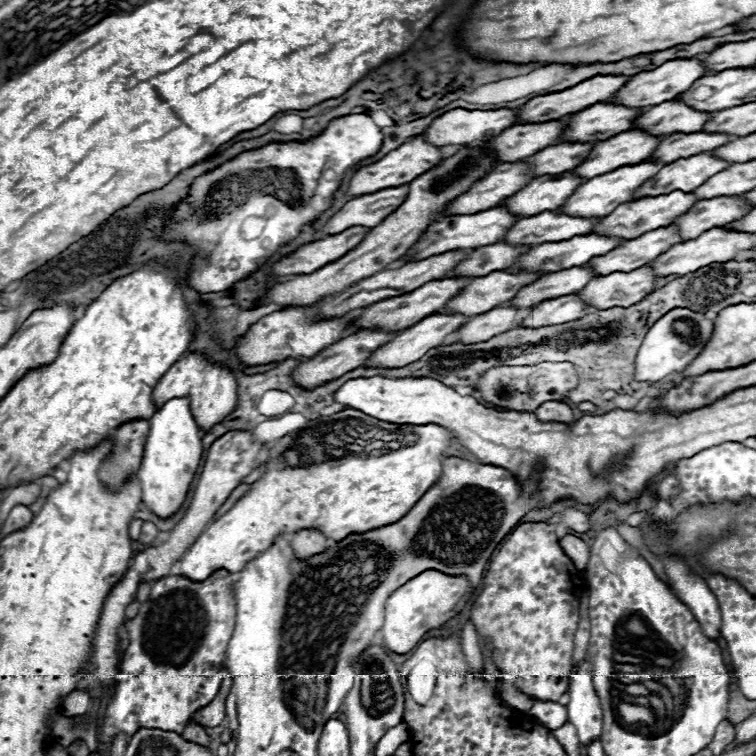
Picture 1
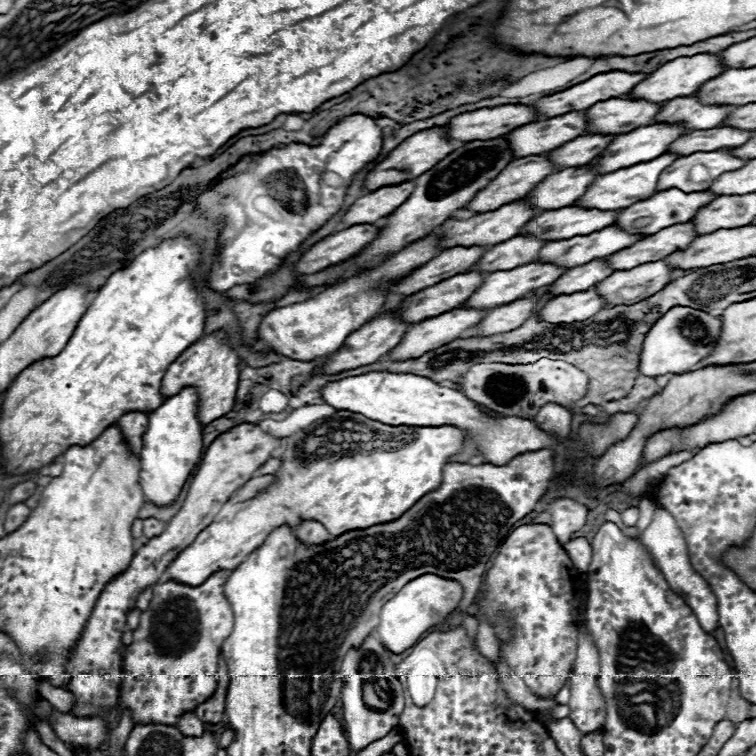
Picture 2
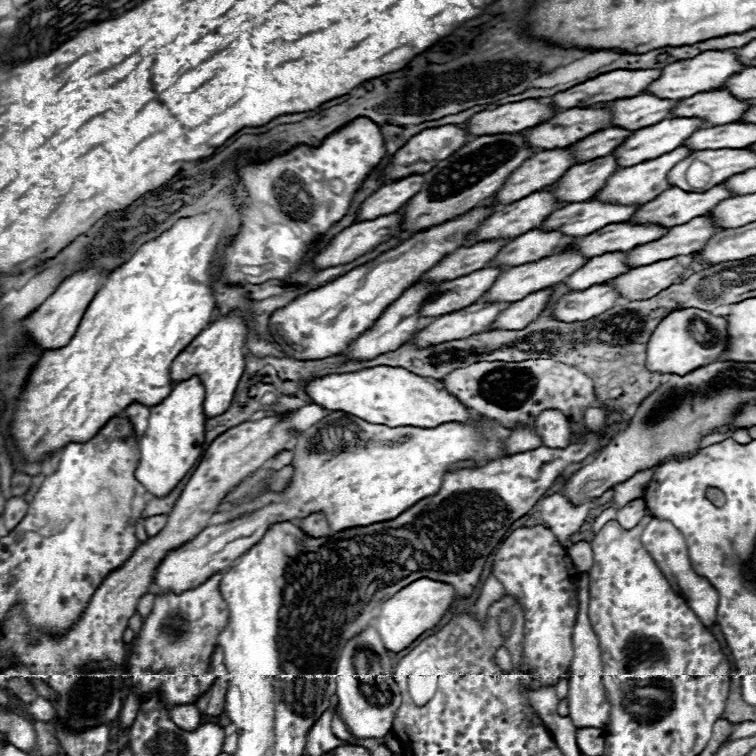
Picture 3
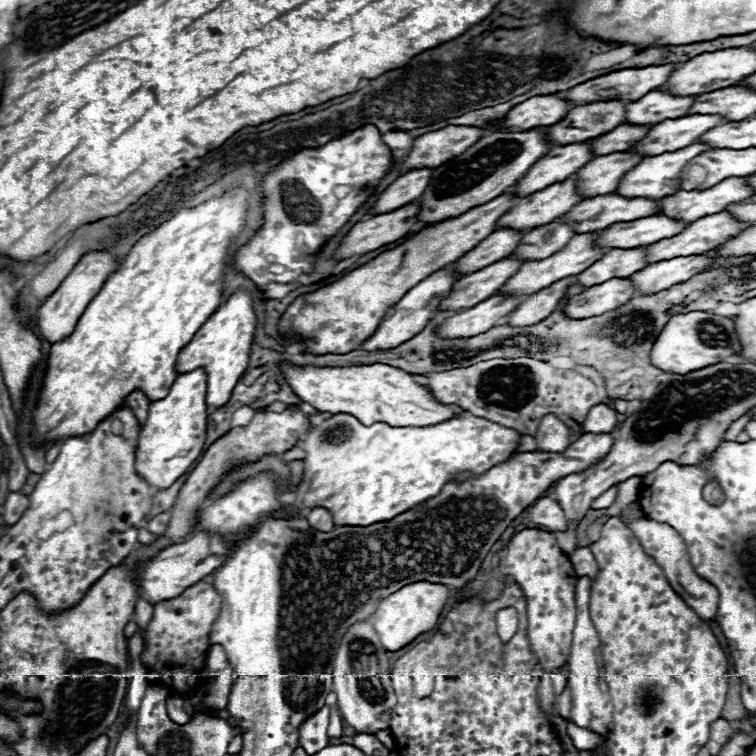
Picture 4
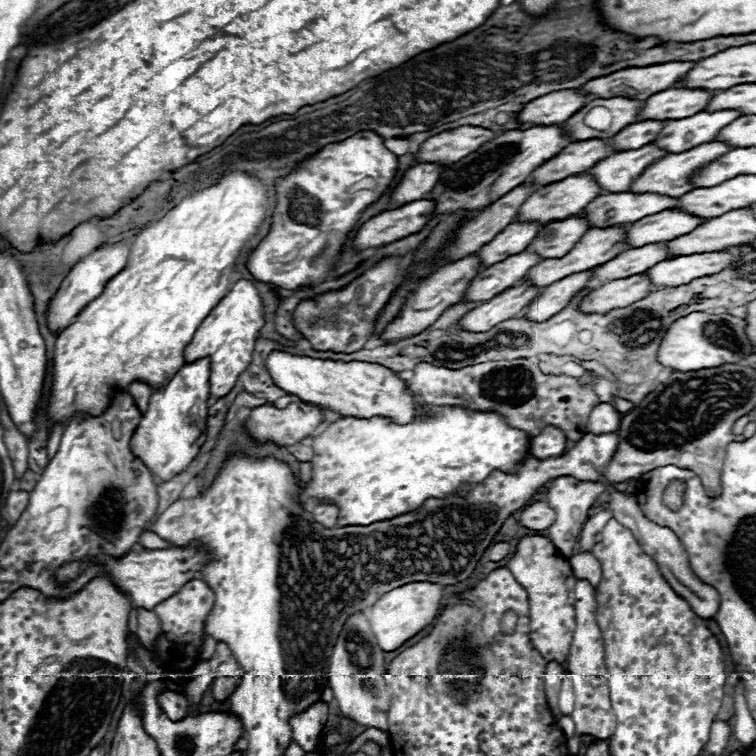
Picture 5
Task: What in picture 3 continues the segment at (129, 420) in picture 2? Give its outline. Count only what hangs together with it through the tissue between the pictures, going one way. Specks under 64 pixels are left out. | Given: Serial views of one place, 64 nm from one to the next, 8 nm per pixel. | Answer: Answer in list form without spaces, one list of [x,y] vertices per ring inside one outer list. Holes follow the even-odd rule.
[[[132,404],[128,406],[124,412],[122,412],[130,422],[132,422],[132,428],[136,432],[136,436],[140,438],[148,426],[148,416],[150,416],[150,410],[142,404]]]

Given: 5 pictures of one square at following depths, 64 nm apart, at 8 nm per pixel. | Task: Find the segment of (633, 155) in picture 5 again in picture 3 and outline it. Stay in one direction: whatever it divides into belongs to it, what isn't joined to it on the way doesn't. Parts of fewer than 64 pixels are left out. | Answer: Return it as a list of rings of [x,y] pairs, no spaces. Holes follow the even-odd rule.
[[[602,156],[584,164],[576,164],[576,168],[564,172],[564,176],[556,180],[552,188],[544,188],[544,190],[550,190],[554,198],[564,204],[584,202],[606,184],[608,176],[612,176],[614,170],[618,170],[614,158]]]

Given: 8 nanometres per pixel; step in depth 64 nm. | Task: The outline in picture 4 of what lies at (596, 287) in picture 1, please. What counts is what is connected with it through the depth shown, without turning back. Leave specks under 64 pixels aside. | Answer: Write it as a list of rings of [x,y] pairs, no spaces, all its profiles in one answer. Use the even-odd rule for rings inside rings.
[[[694,254],[694,256],[678,256],[672,260],[662,260],[648,264],[640,272],[634,272],[628,280],[632,280],[638,296],[656,294],[660,290],[666,290],[674,284],[686,282],[694,274],[700,274],[716,262],[710,254]]]

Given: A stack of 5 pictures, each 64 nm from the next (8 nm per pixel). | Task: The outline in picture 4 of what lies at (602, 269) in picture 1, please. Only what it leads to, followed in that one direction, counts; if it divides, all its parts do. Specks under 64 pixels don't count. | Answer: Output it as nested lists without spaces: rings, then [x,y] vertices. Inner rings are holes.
[[[726,212],[702,216],[672,238],[664,238],[648,248],[648,262],[670,260],[672,256],[692,256],[714,250],[724,240],[738,236],[748,224],[732,220]]]

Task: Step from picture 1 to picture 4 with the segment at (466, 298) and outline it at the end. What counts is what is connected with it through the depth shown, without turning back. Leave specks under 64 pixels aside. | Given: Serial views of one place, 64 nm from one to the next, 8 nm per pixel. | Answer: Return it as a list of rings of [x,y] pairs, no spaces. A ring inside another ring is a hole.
[[[576,234],[572,236],[572,240],[566,244],[566,248],[562,248],[560,252],[556,252],[556,256],[544,258],[544,260],[536,260],[536,262],[524,262],[520,266],[520,270],[508,278],[508,282],[504,284],[504,288],[500,288],[500,292],[496,294],[512,294],[512,296],[528,296],[534,294],[542,288],[548,288],[550,284],[554,284],[556,280],[562,280],[566,276],[576,276],[580,274],[584,268],[592,266],[596,260],[600,260],[608,250],[598,250],[592,246],[596,234]]]

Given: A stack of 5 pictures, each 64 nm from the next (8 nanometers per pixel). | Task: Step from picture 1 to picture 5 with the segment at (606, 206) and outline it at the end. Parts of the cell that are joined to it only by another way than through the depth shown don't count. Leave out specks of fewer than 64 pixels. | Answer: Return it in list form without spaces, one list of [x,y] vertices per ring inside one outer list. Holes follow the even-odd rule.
[[[712,142],[712,144],[700,144],[696,148],[690,148],[688,152],[680,154],[668,154],[656,164],[650,164],[634,182],[628,192],[652,192],[652,194],[666,194],[666,196],[680,196],[684,192],[690,192],[694,186],[688,184],[688,178],[694,170],[698,170],[700,164],[712,162],[714,158],[726,154],[732,150],[732,146]]]

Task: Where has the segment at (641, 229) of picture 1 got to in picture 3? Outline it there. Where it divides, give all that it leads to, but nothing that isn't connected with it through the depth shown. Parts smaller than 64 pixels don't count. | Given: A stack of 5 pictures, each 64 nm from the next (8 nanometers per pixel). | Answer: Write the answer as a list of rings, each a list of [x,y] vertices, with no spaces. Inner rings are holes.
[[[714,186],[714,188],[706,190],[706,192],[684,192],[680,188],[670,188],[670,190],[664,190],[660,196],[656,196],[654,200],[642,204],[628,222],[630,224],[648,224],[648,222],[652,222],[652,224],[664,224],[668,228],[678,226],[678,224],[686,224],[692,218],[710,212],[720,200],[730,198],[730,196],[734,196],[734,194],[730,194],[724,186]]]

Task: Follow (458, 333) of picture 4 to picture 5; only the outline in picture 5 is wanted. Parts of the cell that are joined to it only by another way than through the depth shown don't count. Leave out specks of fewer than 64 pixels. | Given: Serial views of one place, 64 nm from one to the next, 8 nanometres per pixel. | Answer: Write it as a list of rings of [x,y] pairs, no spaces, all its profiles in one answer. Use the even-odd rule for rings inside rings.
[[[520,284],[496,294],[492,300],[478,304],[474,310],[466,312],[458,326],[470,332],[486,332],[496,324],[520,316],[520,312],[538,296],[538,290],[530,284]]]

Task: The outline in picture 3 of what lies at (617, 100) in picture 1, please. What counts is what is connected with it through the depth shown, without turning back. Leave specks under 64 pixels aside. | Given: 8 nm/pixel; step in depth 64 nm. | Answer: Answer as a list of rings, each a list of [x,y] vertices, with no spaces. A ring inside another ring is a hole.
[[[708,50],[702,52],[694,58],[686,58],[686,60],[678,60],[672,64],[666,64],[662,68],[662,74],[658,80],[654,80],[652,84],[648,84],[648,88],[644,90],[644,94],[654,94],[660,98],[668,98],[668,100],[678,100],[678,98],[688,98],[694,96],[698,92],[708,92],[712,88],[718,88],[724,84],[724,80],[736,72],[742,72],[746,66],[740,64],[740,60],[736,58],[736,54],[732,50]]]

